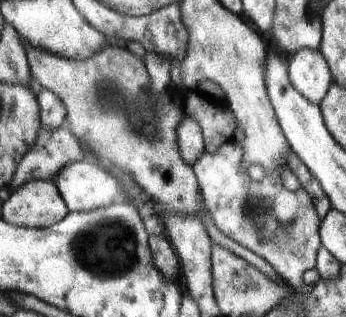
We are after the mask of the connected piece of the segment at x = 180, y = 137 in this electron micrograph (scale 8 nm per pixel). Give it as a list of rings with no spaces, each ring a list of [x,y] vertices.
[[[184,115],[176,128],[176,138],[182,160],[193,168],[205,151],[200,125],[190,115]]]

